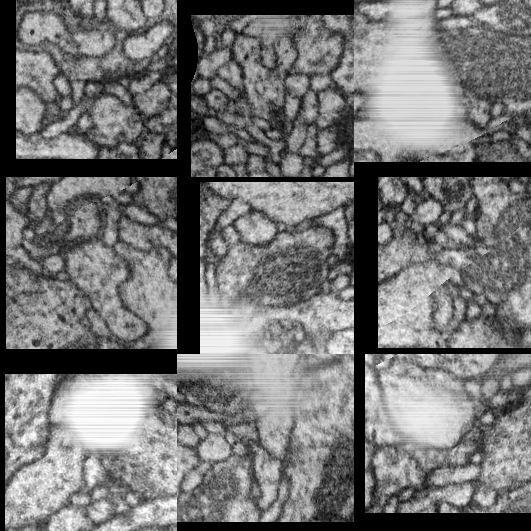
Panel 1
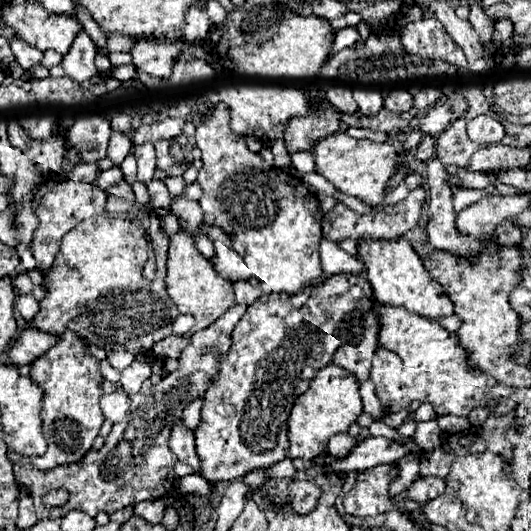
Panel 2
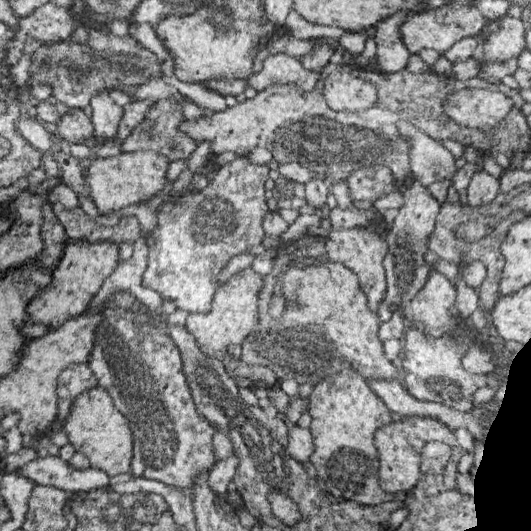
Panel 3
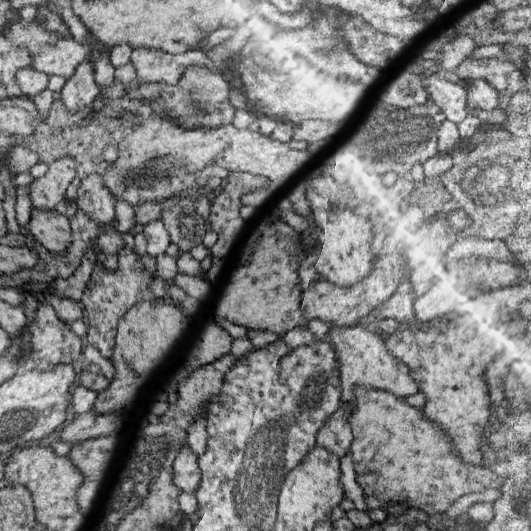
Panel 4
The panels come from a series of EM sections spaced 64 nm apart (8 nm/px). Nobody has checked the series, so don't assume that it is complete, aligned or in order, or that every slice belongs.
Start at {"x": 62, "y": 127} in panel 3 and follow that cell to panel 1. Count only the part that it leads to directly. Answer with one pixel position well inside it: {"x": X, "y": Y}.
{"x": 477, "y": 109}

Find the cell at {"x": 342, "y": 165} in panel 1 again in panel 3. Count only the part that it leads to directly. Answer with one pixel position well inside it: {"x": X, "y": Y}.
{"x": 432, "y": 164}

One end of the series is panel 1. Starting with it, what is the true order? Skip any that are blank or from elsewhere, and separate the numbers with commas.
1, 4, 2, 3

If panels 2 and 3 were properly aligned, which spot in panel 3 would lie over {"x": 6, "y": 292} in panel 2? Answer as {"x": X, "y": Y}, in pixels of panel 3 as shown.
{"x": 407, "y": 343}

